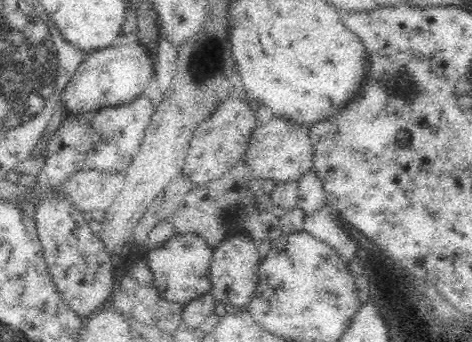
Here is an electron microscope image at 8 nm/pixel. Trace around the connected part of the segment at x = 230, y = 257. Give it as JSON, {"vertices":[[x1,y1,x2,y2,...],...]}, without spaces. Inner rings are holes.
{"vertices":[[233,233,225,237,214,249,210,263,210,294,217,300,222,310,245,308,251,302,258,286,258,271,261,265,261,250,247,233]]}

